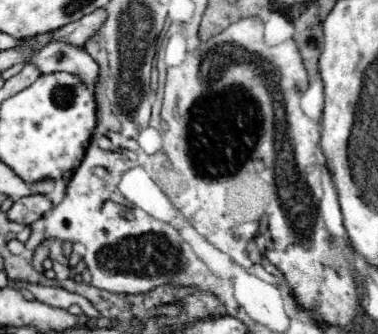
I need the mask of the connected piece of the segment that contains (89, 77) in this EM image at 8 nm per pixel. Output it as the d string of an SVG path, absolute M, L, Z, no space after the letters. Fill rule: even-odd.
M51 41L45 49L39 49L29 59L35 63L41 73L55 73L55 71L67 71L77 75L91 91L97 81L97 63L85 53L81 47L65 45L61 41Z

